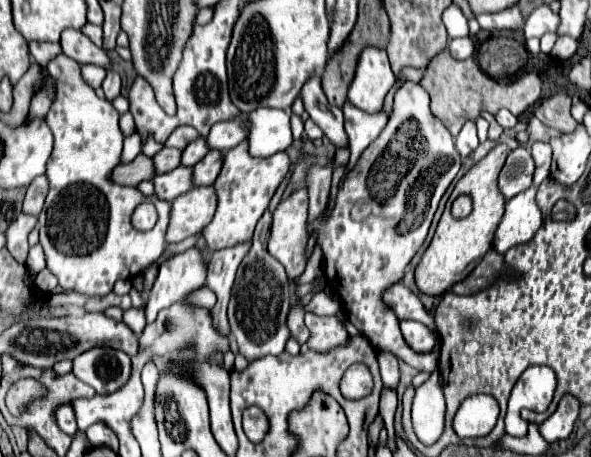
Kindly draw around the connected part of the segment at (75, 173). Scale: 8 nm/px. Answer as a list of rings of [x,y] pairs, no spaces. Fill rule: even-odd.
[[[60,54],[48,64],[48,72],[54,78],[54,82],[58,82],[58,86],[56,86],[56,98],[46,116],[46,124],[54,134],[54,150],[48,160],[48,170],[46,170],[48,196],[44,202],[44,210],[38,214],[38,228],[48,270],[58,278],[60,288],[76,290],[88,296],[106,296],[112,292],[116,280],[132,280],[146,266],[150,266],[162,256],[166,248],[164,234],[168,228],[170,202],[158,200],[156,196],[144,196],[140,194],[138,188],[120,186],[110,180],[110,172],[114,166],[120,164],[120,154],[122,154],[124,136],[118,126],[120,114],[108,100],[96,96],[94,88],[90,88],[84,82],[80,68],[82,66],[78,62],[74,62],[64,54]],[[142,202],[152,202],[158,210],[158,222],[148,232],[140,232],[132,226],[132,212]]]

